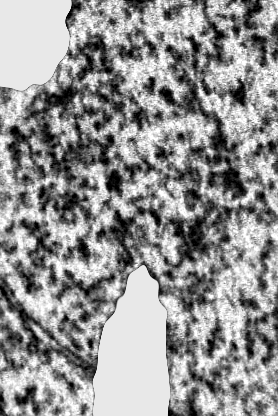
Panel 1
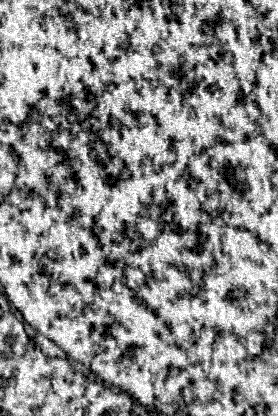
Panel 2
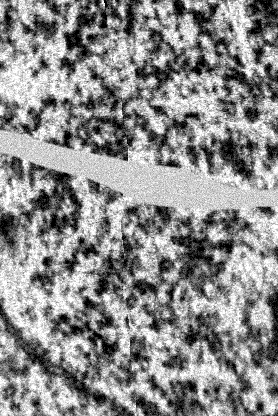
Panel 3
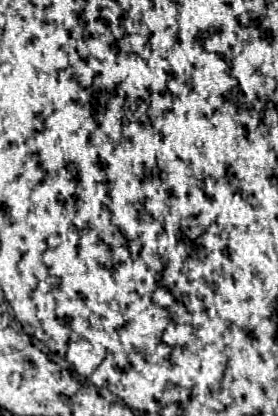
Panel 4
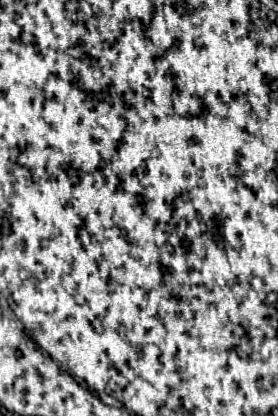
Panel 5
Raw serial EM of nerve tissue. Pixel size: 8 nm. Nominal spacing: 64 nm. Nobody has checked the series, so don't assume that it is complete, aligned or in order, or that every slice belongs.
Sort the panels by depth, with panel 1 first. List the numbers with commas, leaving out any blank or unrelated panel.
1, 2, 3, 4, 5

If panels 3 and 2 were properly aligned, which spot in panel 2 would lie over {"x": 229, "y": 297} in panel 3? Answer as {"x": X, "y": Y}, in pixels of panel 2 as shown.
{"x": 230, "y": 300}

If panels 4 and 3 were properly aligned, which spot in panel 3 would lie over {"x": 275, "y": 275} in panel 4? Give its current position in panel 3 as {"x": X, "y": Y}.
{"x": 275, "y": 268}

